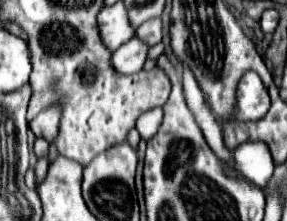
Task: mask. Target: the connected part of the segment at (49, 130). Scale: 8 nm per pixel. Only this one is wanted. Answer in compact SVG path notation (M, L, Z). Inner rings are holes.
M56 106L40 112L32 122L30 122L30 130L36 136L44 136L46 140L54 138L58 132L58 120L60 120L60 110L56 110Z

